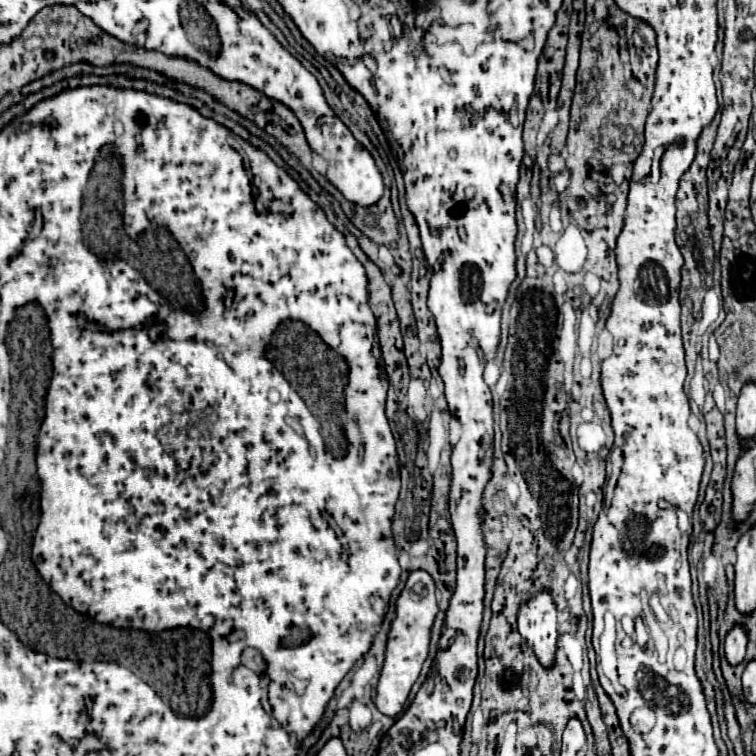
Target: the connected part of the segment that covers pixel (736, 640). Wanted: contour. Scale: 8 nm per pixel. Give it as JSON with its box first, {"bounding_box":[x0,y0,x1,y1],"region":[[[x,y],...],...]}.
{"bounding_box":[724,625,748,665],"region":[[[734,625],[724,641],[724,651],[726,651],[726,659],[730,665],[738,665],[742,663],[744,655],[746,655],[746,645],[748,645],[748,635],[746,629],[740,625]]]}

